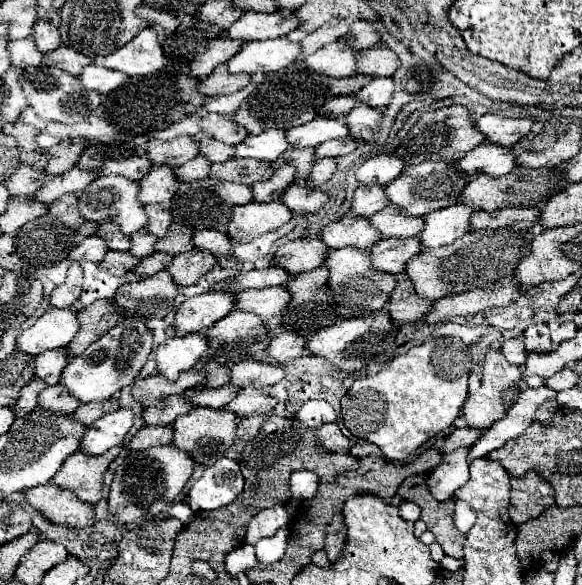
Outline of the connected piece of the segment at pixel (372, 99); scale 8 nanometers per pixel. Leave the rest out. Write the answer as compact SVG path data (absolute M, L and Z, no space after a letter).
M374 77L366 87L362 87L356 99L368 107L384 109L390 103L392 89L394 89L394 81L390 77Z

